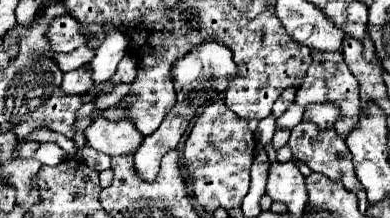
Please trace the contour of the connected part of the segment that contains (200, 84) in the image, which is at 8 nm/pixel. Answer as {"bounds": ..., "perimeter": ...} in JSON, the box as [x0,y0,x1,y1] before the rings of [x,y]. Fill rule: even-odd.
{"bounds":[134,38,236,182],"perimeter":[[[210,38],[210,40],[204,40],[202,44],[194,46],[184,58],[176,60],[174,62],[174,68],[172,68],[172,80],[174,80],[174,88],[176,88],[176,94],[178,94],[178,100],[174,104],[174,108],[164,116],[160,128],[146,136],[142,146],[138,148],[138,152],[134,154],[134,168],[136,168],[136,174],[144,180],[144,182],[154,182],[158,170],[160,170],[160,160],[166,152],[178,148],[180,144],[180,138],[184,136],[190,120],[194,118],[196,110],[210,102],[212,98],[216,98],[218,94],[226,92],[230,80],[236,76],[236,64],[232,60],[232,52],[218,40]]]}

